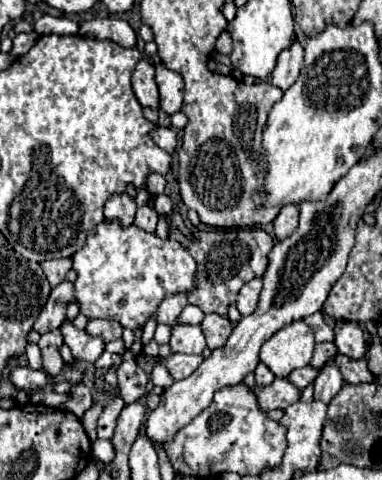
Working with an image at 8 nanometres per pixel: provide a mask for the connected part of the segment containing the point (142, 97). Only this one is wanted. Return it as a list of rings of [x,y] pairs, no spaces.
[[[140,60],[132,74],[132,88],[142,106],[158,108],[158,86],[154,80],[154,66],[148,60]]]

